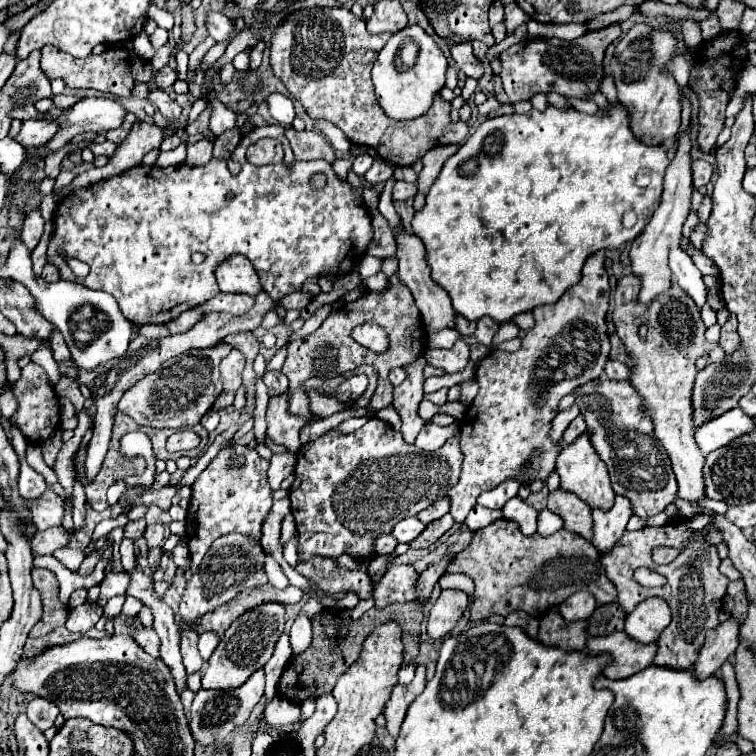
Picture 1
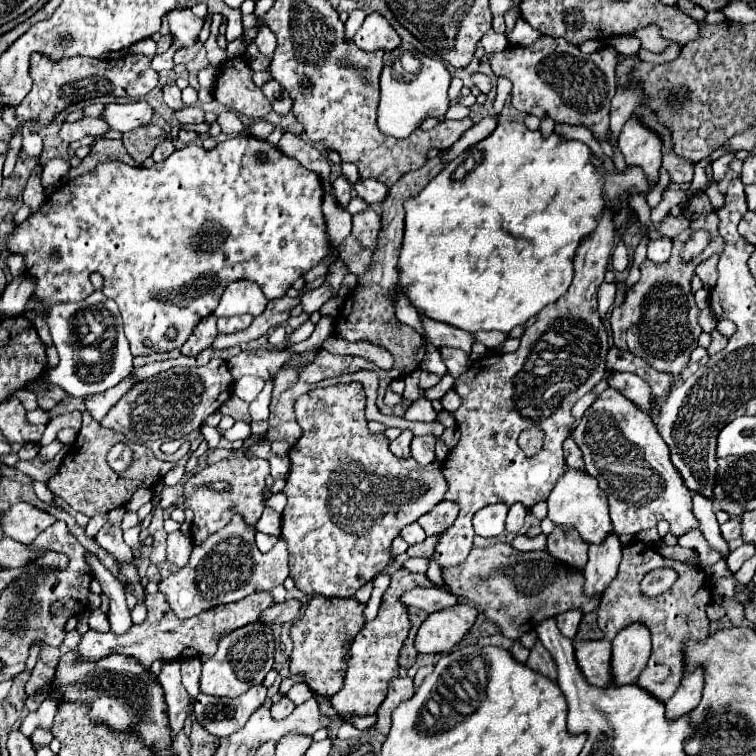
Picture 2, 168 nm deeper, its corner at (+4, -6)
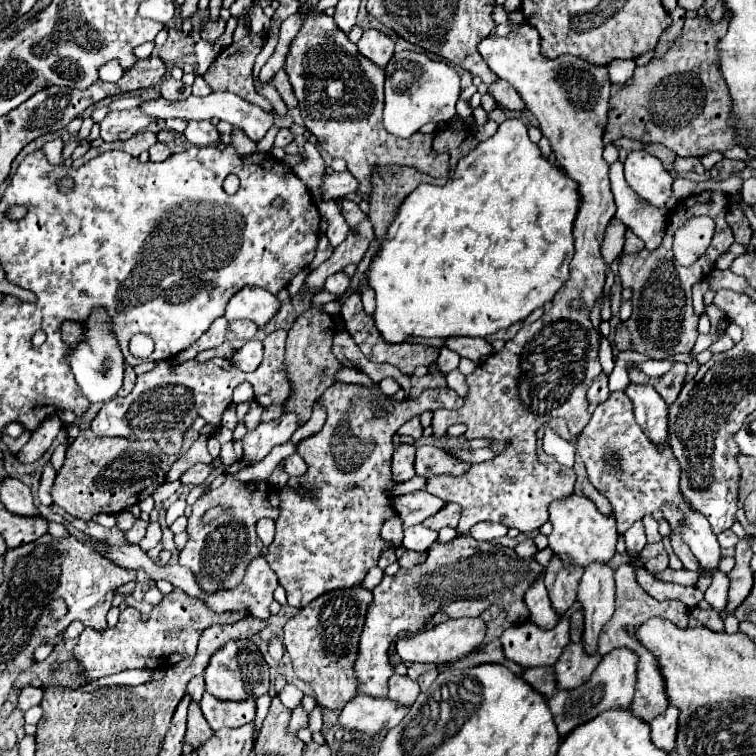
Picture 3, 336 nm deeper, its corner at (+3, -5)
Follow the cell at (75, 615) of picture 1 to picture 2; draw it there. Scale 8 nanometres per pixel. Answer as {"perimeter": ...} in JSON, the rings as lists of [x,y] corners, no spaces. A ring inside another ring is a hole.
{"perimeter":[[[101,610],[91,612],[91,616],[89,616],[89,628],[99,630],[99,632],[107,632],[107,630],[109,630],[109,620],[107,620],[107,616],[105,616]]]}

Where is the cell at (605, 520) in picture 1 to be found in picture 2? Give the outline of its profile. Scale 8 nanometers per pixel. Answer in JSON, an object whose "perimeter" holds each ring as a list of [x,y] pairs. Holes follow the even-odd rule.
{"perimeter":[[[611,532],[599,546],[589,546],[589,560],[583,568],[585,572],[585,592],[601,594],[607,584],[617,576],[621,562],[621,542],[615,532]]]}

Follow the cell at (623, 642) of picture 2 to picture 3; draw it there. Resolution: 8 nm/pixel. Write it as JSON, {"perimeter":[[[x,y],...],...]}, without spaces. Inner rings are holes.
{"perimeter":[[[614,649],[602,657],[596,671],[584,685],[570,691],[558,691],[556,695],[552,695],[548,699],[548,707],[554,715],[554,723],[556,723],[560,739],[564,739],[572,729],[592,721],[592,717],[598,717],[600,713],[608,709],[616,709],[616,707],[628,709],[634,697],[636,663],[638,663],[638,657],[630,649]]]}

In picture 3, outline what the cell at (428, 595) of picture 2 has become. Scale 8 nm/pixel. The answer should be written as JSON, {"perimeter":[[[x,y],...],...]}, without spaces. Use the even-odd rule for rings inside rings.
{"perimeter":[[[478,599],[478,601],[454,601],[446,607],[442,607],[444,613],[448,613],[448,617],[480,617],[486,609],[490,607],[488,601],[484,599]]]}

